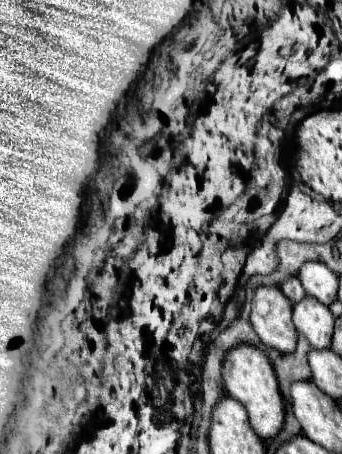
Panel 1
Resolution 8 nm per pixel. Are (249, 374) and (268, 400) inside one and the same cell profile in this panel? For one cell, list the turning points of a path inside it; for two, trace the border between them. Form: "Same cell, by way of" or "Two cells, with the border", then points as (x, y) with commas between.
Same cell, by way of (269, 399)

